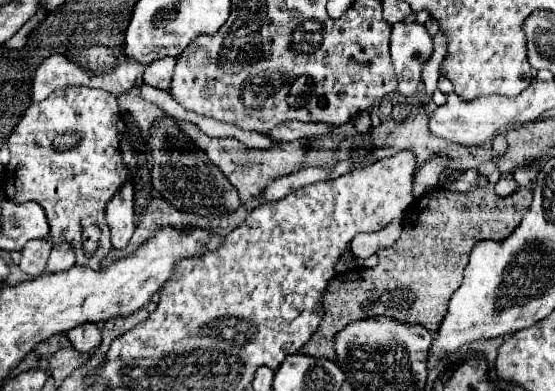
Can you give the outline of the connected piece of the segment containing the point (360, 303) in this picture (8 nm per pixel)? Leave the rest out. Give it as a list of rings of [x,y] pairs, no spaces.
[[[483,163],[479,173],[489,179],[487,187],[471,189],[467,193],[435,187],[425,197],[417,199],[415,205],[423,205],[423,209],[411,207],[407,211],[401,237],[395,241],[395,247],[377,251],[379,263],[375,267],[353,269],[329,281],[323,293],[325,315],[313,337],[301,347],[301,353],[335,359],[333,335],[351,321],[375,315],[389,315],[403,323],[421,323],[425,329],[433,333],[437,331],[447,313],[451,295],[463,281],[463,269],[467,265],[471,247],[481,239],[499,241],[501,237],[507,237],[519,225],[531,205],[529,189],[521,189],[509,197],[497,197],[493,183],[501,173],[495,163]]]

